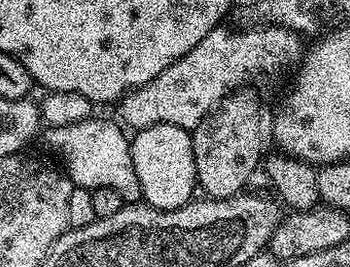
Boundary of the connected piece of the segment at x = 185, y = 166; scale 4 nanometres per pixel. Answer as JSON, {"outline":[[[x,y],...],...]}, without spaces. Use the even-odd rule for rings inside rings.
{"outline":[[[173,125],[146,127],[135,130],[130,144],[132,146],[134,175],[138,175],[143,204],[153,205],[155,209],[181,209],[183,205],[187,205],[189,201],[193,200],[195,193],[192,192],[197,192],[198,186],[196,184],[196,168],[194,167],[192,134],[189,130]]]}

